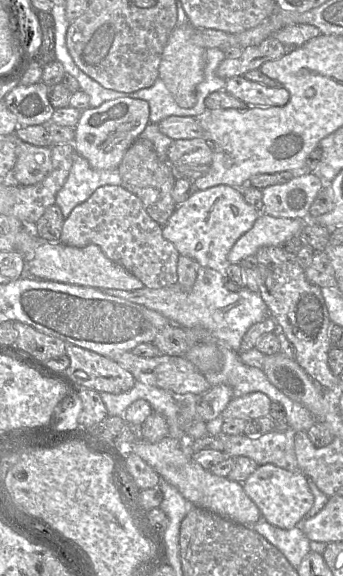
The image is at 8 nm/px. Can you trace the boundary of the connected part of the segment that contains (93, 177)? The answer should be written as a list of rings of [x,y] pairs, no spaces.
[[[76,152],[69,176],[56,195],[56,204],[66,219],[76,206],[85,202],[99,187],[121,184],[118,169],[95,169]]]

